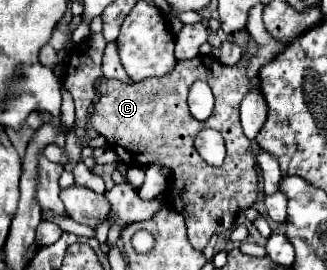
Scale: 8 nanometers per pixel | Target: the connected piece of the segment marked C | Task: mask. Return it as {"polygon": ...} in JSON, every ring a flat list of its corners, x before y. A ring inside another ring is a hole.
{"polygon":[[246,51,246,55,240,59,238,65,222,65,216,57,212,55,198,55,192,61,178,61,176,67,166,75,166,77,150,77,146,81,134,83,134,85,126,85,122,81,116,79,104,79,98,85,98,93,100,99,94,103,94,111,90,115,90,125,108,139,110,147,122,147,124,151,118,151,120,159,124,159,126,165,134,167,134,165,148,165,152,161,160,161,164,167,170,167,174,171,174,177,168,181,168,189,166,193,170,193,170,201,166,201,166,205,170,209,174,209,176,213,182,213,186,217,186,227,188,227,188,239,192,243,194,249,202,251,210,237,214,233,224,233,234,225,236,219,236,209,240,207,252,207,252,203,256,201,258,195,258,147,252,147,252,141,244,135,242,125,240,125,240,103,242,99,250,93,250,83,252,79,246,75,246,69,250,65,254,57,254,51],[196,81,204,81,210,85,216,105,214,105,214,113,206,119,206,121,196,121,190,111,188,111,188,91],[202,129,218,129,224,135,226,141,226,159,222,167,212,167,206,163,196,163,196,153,194,153,194,137,198,135,198,131]]}

